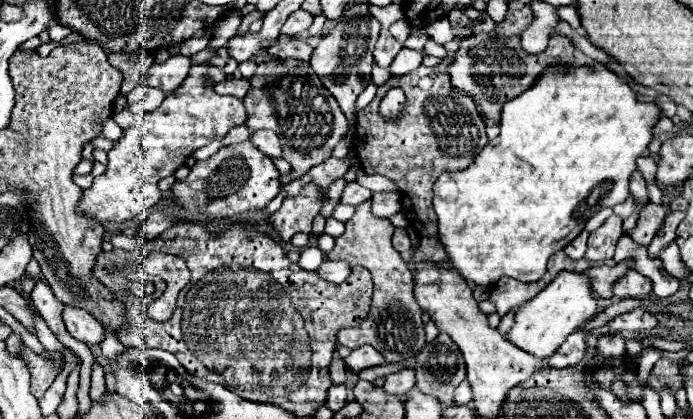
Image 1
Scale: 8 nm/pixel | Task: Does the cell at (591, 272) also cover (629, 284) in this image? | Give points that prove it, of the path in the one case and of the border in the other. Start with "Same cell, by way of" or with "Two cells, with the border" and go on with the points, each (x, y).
Two cells, with the border (615, 299), (614, 292), (612, 291), (612, 285), (615, 285), (615, 282), (619, 280), (620, 277), (623, 277), (627, 272), (631, 272), (633, 268)

